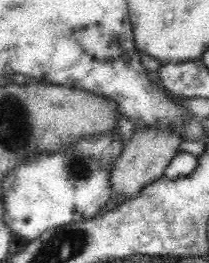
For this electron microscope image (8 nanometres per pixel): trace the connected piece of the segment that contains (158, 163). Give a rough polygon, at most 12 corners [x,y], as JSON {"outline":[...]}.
{"outline":[[165,128],[135,132],[111,165],[116,207],[163,177],[181,142]]}

